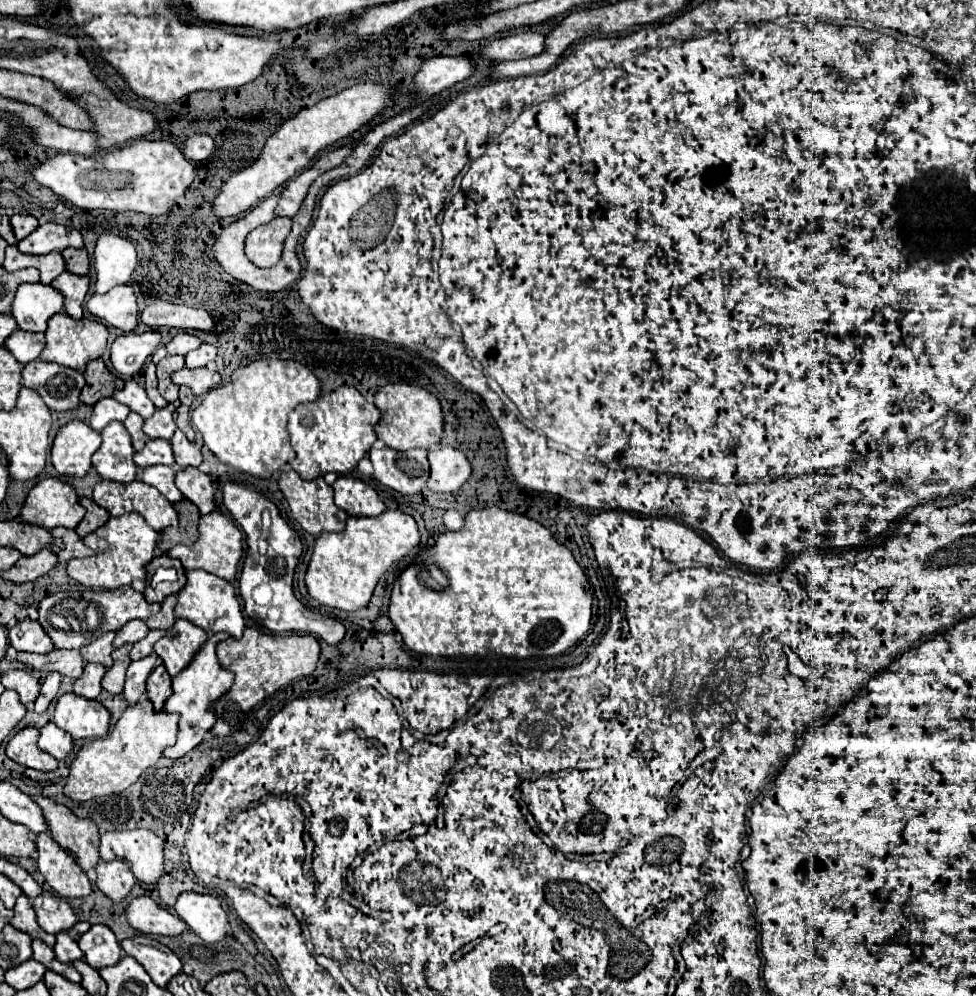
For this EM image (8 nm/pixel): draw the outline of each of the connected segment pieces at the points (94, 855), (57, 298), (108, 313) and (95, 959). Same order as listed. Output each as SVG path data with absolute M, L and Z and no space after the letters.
M38 797L36 801L44 811L48 831L54 841L70 853L84 871L94 869L100 861L98 825L92 819L76 817L68 807L58 805L54 799Z
M24 283L18 287L12 317L22 331L46 331L46 323L54 313L62 311L62 295L50 285Z
M118 285L104 295L92 295L86 307L98 321L120 331L128 333L138 325L136 295L130 285Z
M92 925L78 941L80 949L84 951L84 959L94 969L104 969L116 965L122 957L120 943L116 935L106 925Z

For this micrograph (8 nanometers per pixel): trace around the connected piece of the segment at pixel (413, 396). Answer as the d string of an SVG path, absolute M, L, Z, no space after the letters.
M390 383L376 393L374 403L382 413L380 421L376 423L376 435L386 443L386 447L400 449L400 451L412 447L430 449L440 443L444 431L442 407L440 401L426 389L416 385L406 385L406 383Z

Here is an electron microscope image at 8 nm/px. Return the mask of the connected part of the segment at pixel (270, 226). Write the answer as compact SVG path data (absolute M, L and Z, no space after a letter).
M278 217L250 231L244 247L246 257L258 267L272 267L274 263L278 263L282 255L282 243L290 233L290 227L292 227L292 219Z

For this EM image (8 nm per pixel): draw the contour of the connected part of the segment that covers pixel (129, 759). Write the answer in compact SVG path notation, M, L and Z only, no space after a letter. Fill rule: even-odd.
M156 667L146 681L148 699L126 707L122 717L116 721L110 735L86 741L78 751L76 759L70 763L68 781L64 785L64 795L76 801L88 801L94 797L104 797L112 793L122 793L138 781L138 777L152 767L160 757L164 747L172 745L178 735L178 715L164 713L162 705L172 695L172 679L166 669ZM154 705L154 709L152 709ZM160 711L160 713L156 713Z

